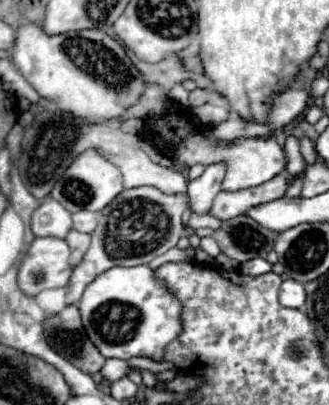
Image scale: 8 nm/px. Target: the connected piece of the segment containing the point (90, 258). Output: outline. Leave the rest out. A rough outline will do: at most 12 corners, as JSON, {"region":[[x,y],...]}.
{"region":[[123,190],[71,274],[67,304],[113,266],[149,264],[185,234],[185,194]]}

